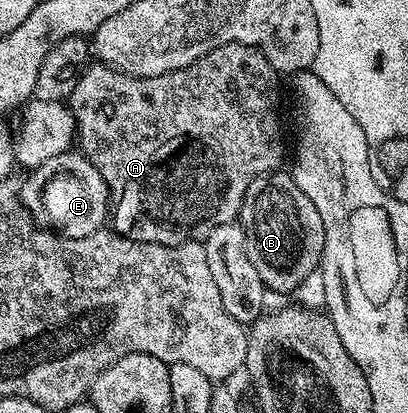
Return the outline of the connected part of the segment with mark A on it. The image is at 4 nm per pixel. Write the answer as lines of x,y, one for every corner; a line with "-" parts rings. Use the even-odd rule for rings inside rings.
226,43
185,65
176,71
153,77
139,77
125,75
122,71
106,65
88,66
82,72
73,89
69,100
69,108
75,119
75,134
77,147
101,173
101,177
108,183
108,189
113,196
113,214
110,216
110,226
118,235
129,237
133,241
142,243
156,243
166,247
176,247
182,243
197,243
206,240
217,225
234,223
239,218
239,210
245,201
245,189
259,175
269,175
280,166
283,159
283,127
279,124
279,82
280,76
269,65
259,47
250,47
240,43

